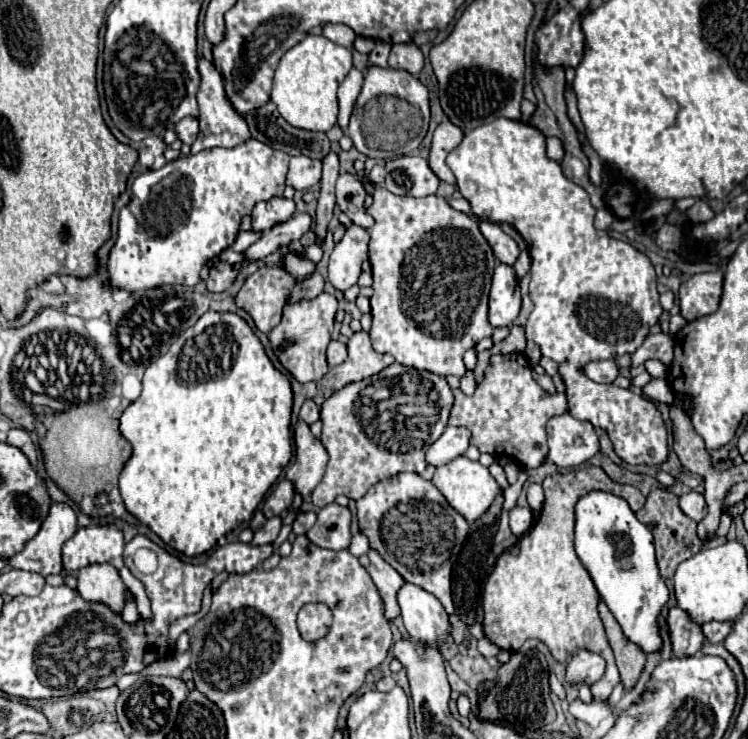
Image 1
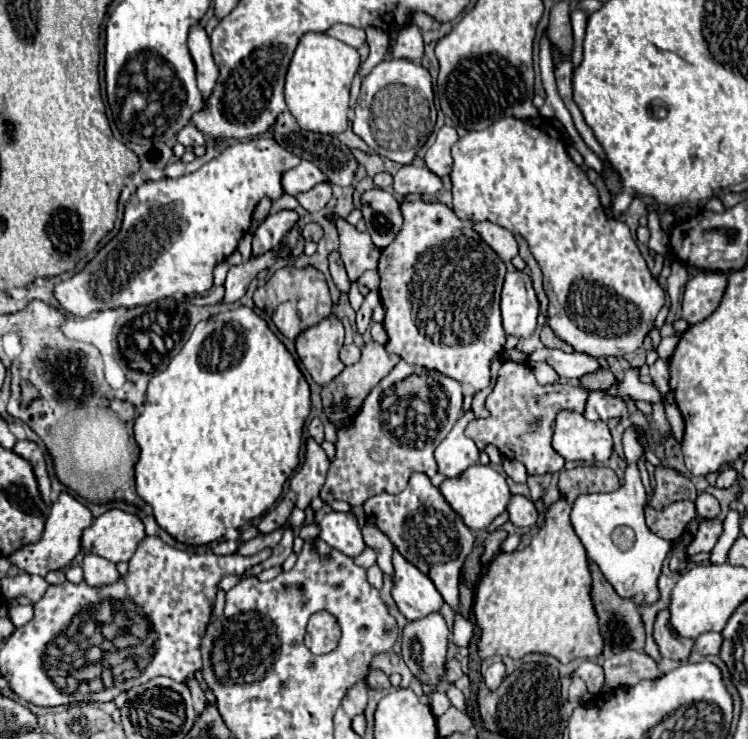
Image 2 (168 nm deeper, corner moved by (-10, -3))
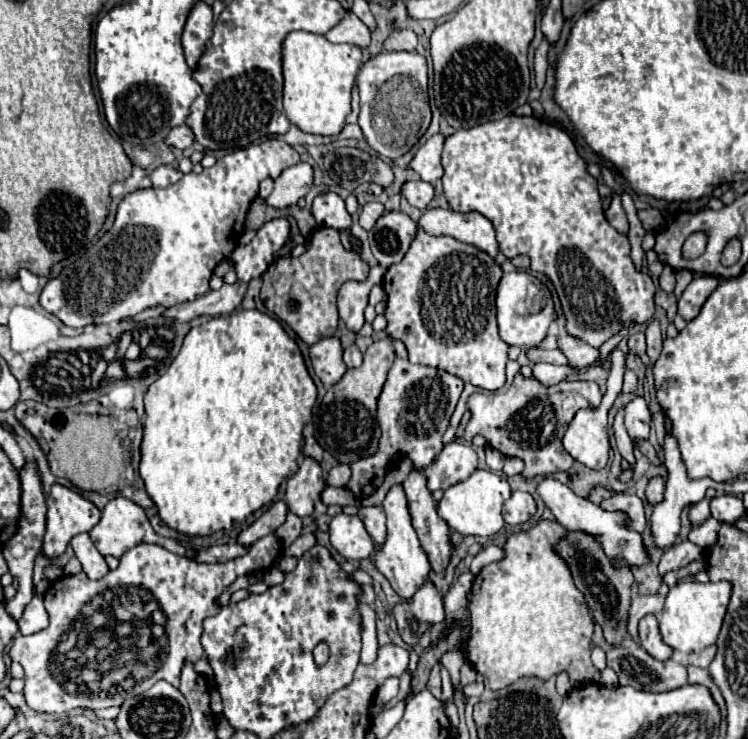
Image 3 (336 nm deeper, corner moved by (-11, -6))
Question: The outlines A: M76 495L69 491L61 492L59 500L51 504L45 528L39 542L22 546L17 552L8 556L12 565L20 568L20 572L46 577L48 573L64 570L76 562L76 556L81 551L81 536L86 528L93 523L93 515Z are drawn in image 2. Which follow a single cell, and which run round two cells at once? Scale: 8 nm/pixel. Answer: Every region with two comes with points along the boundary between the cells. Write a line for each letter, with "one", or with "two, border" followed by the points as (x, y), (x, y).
A: one

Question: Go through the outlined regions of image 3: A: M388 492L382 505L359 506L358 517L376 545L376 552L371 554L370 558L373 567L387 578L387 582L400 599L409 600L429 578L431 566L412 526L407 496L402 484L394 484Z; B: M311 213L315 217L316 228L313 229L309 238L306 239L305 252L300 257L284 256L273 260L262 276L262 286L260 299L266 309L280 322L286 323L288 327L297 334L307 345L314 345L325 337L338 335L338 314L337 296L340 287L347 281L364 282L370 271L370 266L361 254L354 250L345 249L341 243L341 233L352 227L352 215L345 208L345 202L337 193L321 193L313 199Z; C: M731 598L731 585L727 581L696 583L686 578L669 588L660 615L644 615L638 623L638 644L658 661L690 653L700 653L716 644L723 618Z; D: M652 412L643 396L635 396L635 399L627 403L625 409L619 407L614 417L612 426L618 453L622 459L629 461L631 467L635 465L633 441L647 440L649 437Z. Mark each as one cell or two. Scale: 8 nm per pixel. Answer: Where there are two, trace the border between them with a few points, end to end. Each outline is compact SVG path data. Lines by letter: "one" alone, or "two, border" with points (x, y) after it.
A: two, border (382, 505), (385, 516), (385, 538), (378, 547), (378, 550)
B: two, border (316, 226), (332, 226), (342, 231)
C: two, border (657, 616), (658, 633), (675, 655)
D: two, border (624, 409), (624, 427), (633, 440)

